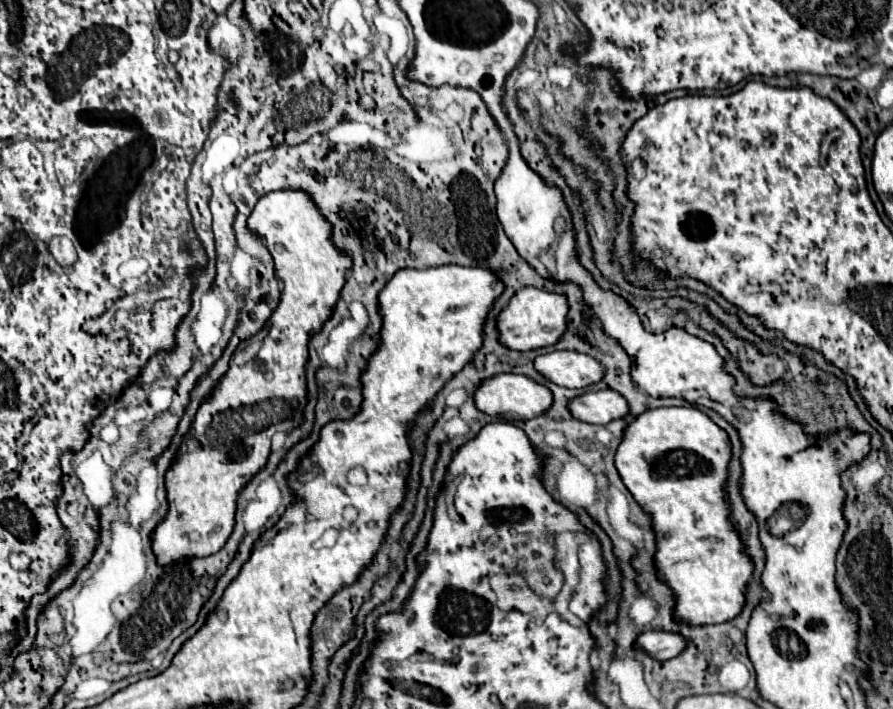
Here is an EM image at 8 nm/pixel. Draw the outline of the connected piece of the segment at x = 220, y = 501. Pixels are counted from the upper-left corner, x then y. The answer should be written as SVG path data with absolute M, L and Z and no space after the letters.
M278 190L262 196L248 216L246 226L252 234L264 238L264 244L274 260L274 276L282 280L284 288L280 292L280 302L272 316L266 320L264 328L252 338L246 338L238 344L234 356L230 358L228 372L218 380L212 396L208 396L200 404L190 432L184 436L172 466L164 474L168 512L150 534L152 552L158 566L168 566L182 558L210 556L220 550L228 540L234 528L236 496L246 486L246 482L260 468L264 468L270 452L272 434L292 430L302 420L302 410L306 402L304 364L308 360L308 338L312 332L318 332L322 324L330 318L330 312L344 286L346 272L352 266L350 258L346 254L340 254L336 246L332 246L332 226L328 226L328 222L320 218L320 212L316 210L316 206L312 206L308 194L300 190Z

